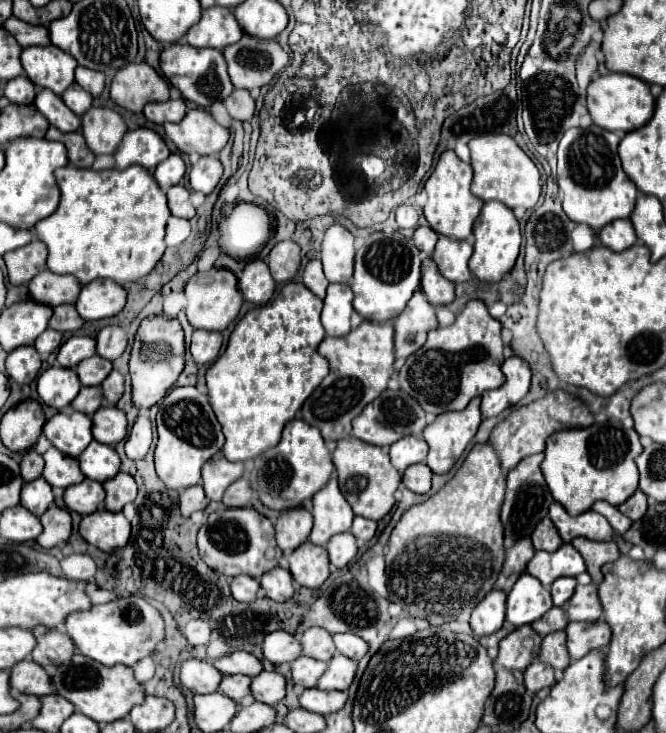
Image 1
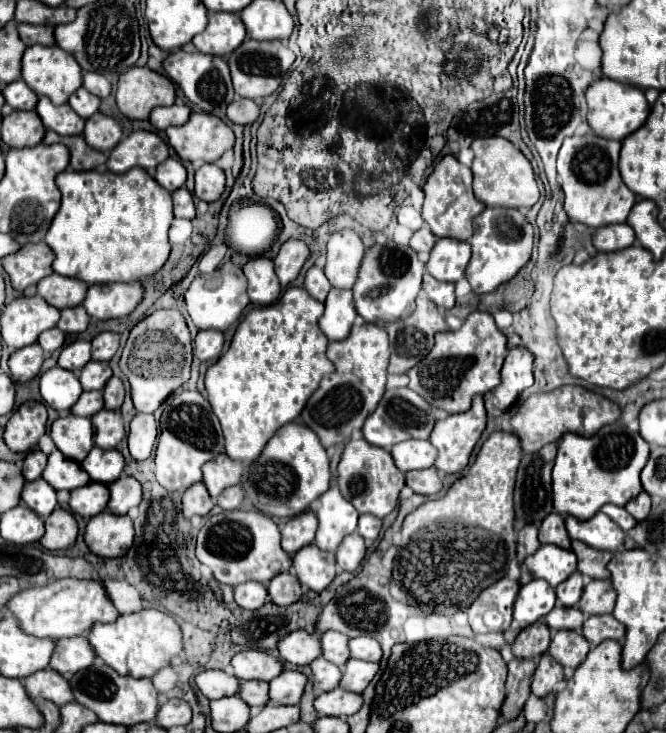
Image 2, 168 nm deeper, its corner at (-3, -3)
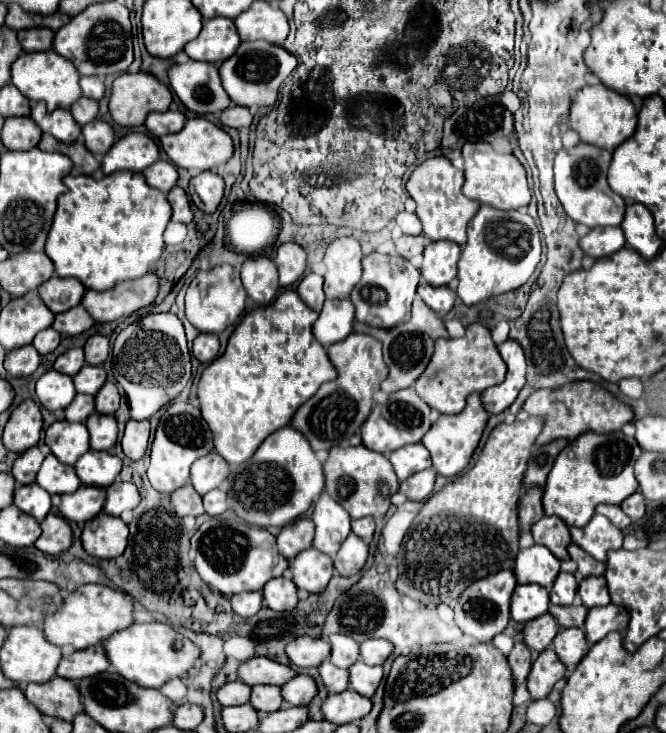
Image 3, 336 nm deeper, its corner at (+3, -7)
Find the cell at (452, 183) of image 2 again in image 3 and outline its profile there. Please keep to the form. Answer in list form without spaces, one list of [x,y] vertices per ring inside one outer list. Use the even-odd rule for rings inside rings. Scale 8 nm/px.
[[[444,156],[430,158],[412,172],[406,188],[418,204],[416,214],[422,224],[422,233],[430,240],[452,240],[460,246],[466,242],[466,224],[478,212],[480,204],[462,194],[462,184],[464,172],[456,170]]]

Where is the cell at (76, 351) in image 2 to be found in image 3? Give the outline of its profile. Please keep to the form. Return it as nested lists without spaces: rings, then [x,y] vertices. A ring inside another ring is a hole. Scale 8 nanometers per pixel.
[[[70,348],[62,356],[58,356],[54,362],[54,370],[68,374],[68,376],[74,376],[82,366],[84,366],[84,350],[82,348]]]

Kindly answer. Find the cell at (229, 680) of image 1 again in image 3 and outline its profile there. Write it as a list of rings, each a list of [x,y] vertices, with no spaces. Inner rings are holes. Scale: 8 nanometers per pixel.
[[[252,686],[250,706],[258,712],[274,712],[282,706],[280,686]]]

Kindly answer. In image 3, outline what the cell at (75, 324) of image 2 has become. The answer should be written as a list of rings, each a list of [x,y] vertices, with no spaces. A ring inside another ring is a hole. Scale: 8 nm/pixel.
[[[74,306],[72,310],[66,310],[62,314],[56,314],[56,320],[52,328],[64,336],[76,336],[86,332],[94,324],[92,316],[84,310],[84,306]]]

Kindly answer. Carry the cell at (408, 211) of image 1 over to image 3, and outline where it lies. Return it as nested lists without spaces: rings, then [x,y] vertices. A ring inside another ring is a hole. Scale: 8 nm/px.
[[[416,216],[398,220],[398,226],[402,226],[402,232],[404,234],[420,234],[420,220]]]

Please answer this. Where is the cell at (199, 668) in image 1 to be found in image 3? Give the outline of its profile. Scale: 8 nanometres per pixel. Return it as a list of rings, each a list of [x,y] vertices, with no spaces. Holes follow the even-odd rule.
[[[240,680],[226,682],[222,688],[216,690],[216,698],[222,706],[240,706],[240,704],[248,702],[250,688]]]

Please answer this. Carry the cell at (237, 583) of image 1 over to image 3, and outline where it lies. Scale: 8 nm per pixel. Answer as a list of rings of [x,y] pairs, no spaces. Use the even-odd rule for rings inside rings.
[[[244,592],[244,594],[234,594],[232,598],[232,608],[236,614],[250,618],[254,614],[258,614],[258,610],[262,608],[264,600],[262,600],[262,592]]]

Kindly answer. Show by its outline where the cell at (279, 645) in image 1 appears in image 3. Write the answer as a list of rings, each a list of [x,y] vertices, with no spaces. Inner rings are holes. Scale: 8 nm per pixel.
[[[300,636],[300,638],[292,640],[286,646],[286,654],[288,654],[292,666],[296,666],[296,668],[312,668],[312,666],[322,664],[322,660],[330,654],[330,646],[322,638]]]

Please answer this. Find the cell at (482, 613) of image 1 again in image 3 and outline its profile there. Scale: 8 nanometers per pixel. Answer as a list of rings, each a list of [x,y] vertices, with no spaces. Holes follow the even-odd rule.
[[[500,570],[498,574],[492,574],[488,578],[482,578],[480,582],[474,582],[474,586],[468,586],[464,594],[454,604],[454,620],[460,626],[464,634],[474,636],[478,642],[490,642],[496,634],[500,634],[508,620],[510,620],[510,598],[516,588],[516,576],[512,570]]]

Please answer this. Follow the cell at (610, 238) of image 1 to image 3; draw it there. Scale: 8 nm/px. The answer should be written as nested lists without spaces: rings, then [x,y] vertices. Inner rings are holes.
[[[592,228],[580,240],[580,248],[592,258],[602,258],[624,248],[624,242],[626,238],[622,228]]]

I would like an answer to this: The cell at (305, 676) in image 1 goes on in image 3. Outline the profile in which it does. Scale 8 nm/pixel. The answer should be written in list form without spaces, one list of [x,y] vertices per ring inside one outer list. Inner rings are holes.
[[[324,660],[318,666],[318,672],[320,672],[320,678],[322,678],[328,694],[336,694],[336,692],[342,692],[344,688],[348,688],[348,672],[332,666],[330,660]]]

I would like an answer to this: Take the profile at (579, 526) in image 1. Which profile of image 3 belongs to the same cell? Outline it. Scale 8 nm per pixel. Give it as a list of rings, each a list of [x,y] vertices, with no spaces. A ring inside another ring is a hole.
[[[600,514],[592,516],[592,520],[582,528],[572,526],[570,536],[576,546],[600,562],[606,562],[608,550],[622,548],[622,532]]]

